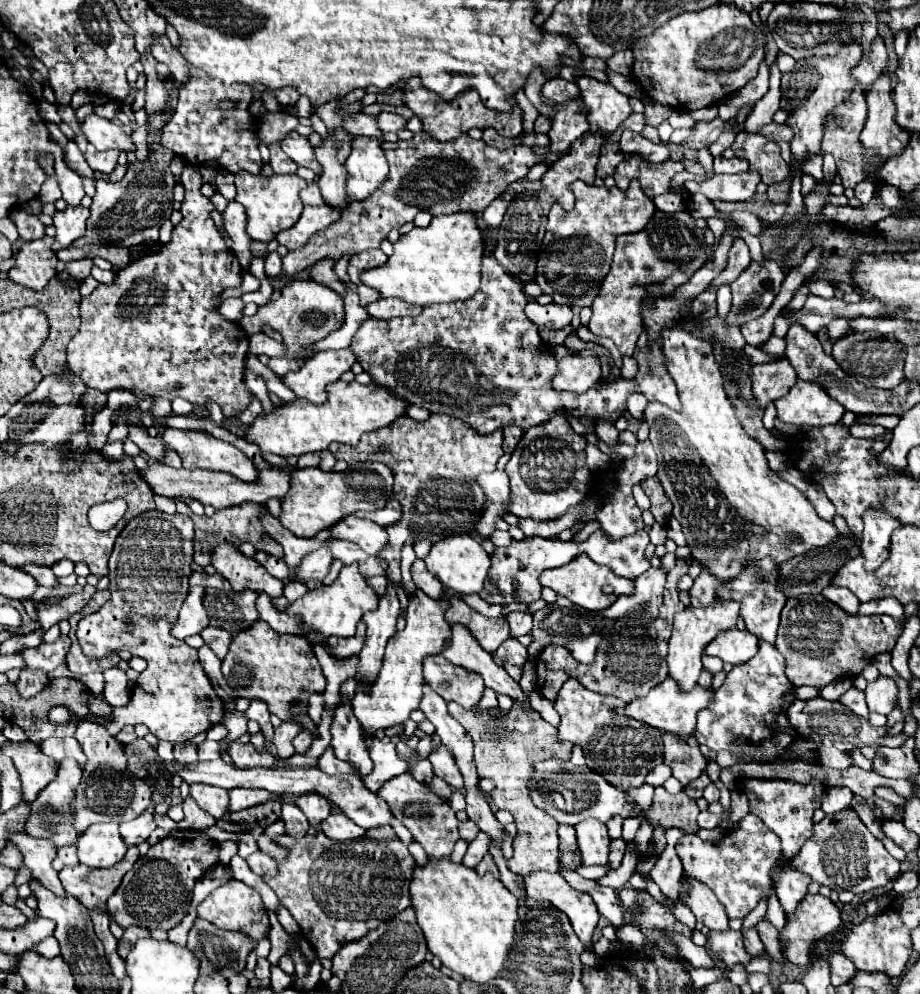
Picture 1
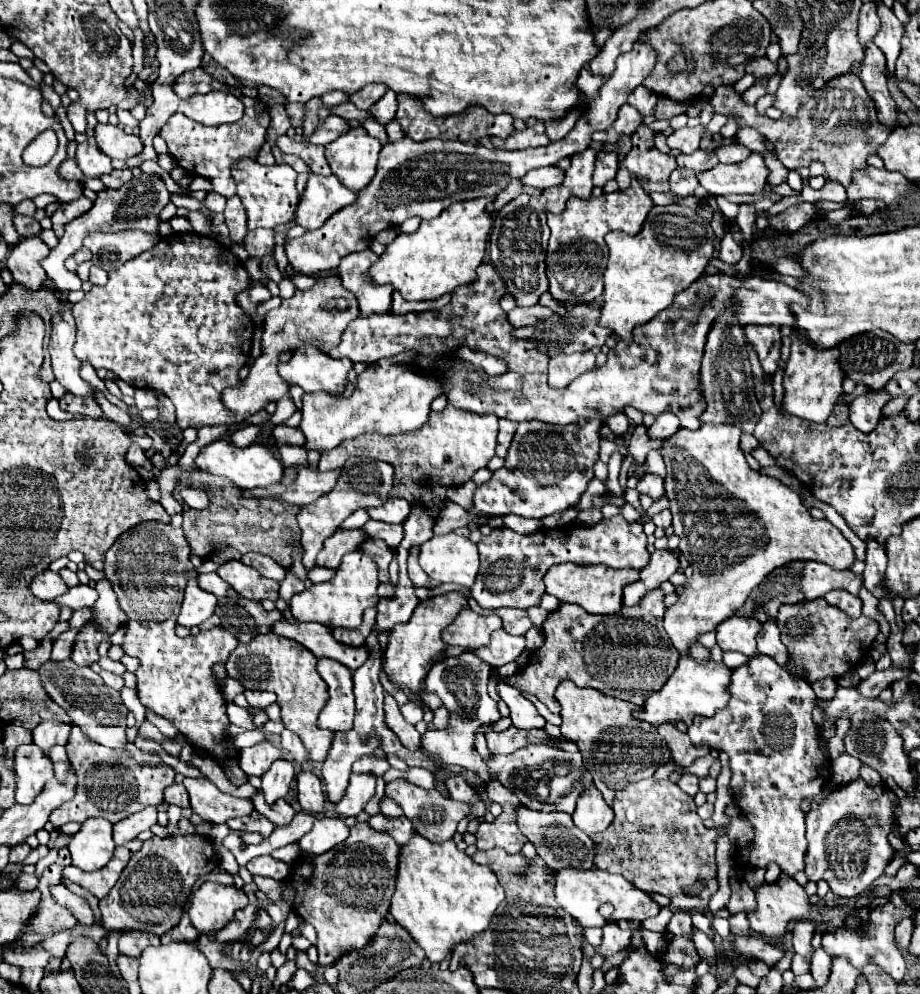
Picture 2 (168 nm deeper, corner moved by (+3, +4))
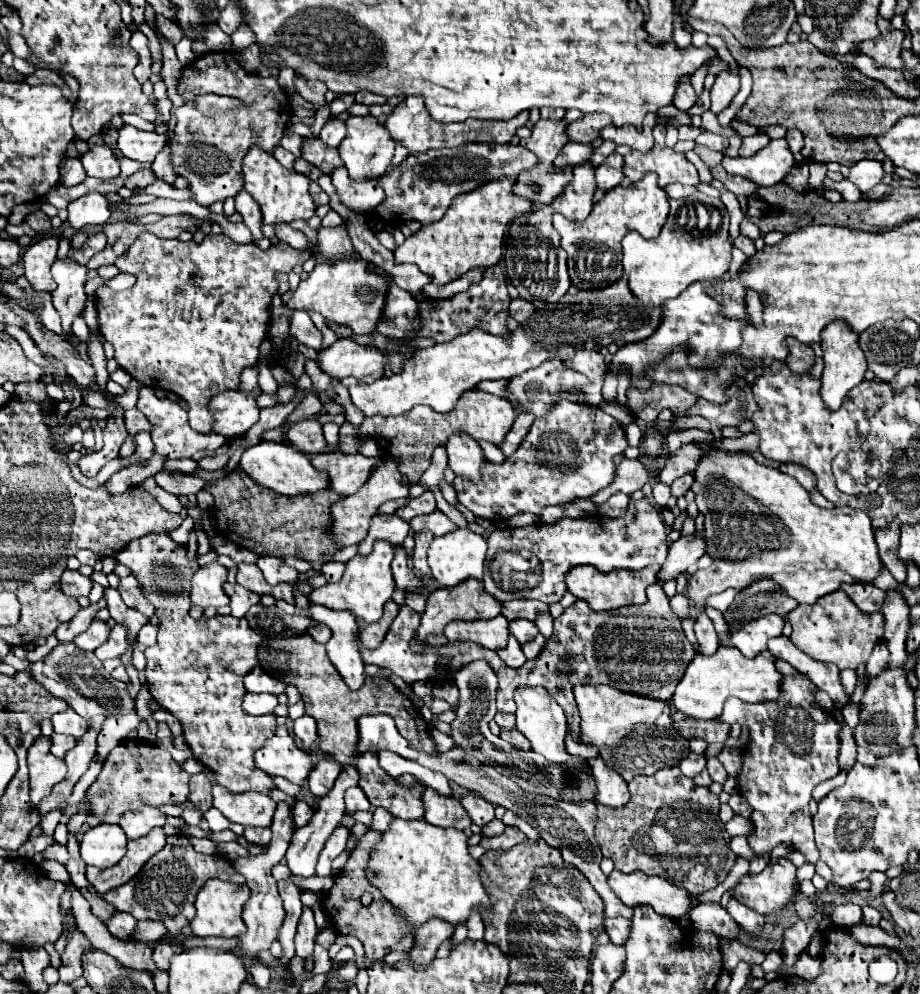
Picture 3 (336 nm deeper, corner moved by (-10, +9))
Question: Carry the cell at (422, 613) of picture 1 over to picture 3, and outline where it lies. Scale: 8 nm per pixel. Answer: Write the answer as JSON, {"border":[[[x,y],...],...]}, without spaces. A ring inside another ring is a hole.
{"border":[[[468,579],[456,587],[444,587],[444,589],[436,589],[428,595],[428,601],[426,601],[426,611],[422,615],[422,623],[418,627],[418,635],[416,639],[410,643],[410,647],[420,653],[424,651],[428,645],[426,645],[426,635],[428,633],[442,633],[444,627],[450,623],[450,621],[456,621],[456,619],[462,619],[462,621],[472,621],[474,617],[482,617],[482,619],[492,619],[496,615],[500,615],[500,609],[502,609],[502,603],[496,601],[492,595],[488,595],[484,591],[484,585],[482,581],[478,579]]]}

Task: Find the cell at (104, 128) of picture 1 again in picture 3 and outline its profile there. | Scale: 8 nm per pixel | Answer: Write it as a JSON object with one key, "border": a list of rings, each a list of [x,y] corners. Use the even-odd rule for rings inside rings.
{"border":[[[124,125],[122,129],[118,129],[118,133],[120,133],[120,137],[118,137],[116,145],[118,145],[122,157],[138,161],[138,163],[152,163],[154,157],[168,143],[166,135],[146,133],[146,131],[132,127],[132,125]]]}

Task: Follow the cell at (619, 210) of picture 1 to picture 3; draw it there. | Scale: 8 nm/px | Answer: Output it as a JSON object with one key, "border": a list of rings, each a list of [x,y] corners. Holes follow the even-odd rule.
{"border":[[[648,173],[644,179],[630,187],[614,187],[604,199],[594,205],[592,213],[582,221],[568,221],[564,215],[554,213],[554,227],[562,237],[562,249],[568,253],[568,273],[578,289],[602,289],[618,281],[622,275],[620,265],[620,241],[628,231],[638,231],[642,237],[654,239],[668,217],[668,195],[658,185],[656,173]]]}

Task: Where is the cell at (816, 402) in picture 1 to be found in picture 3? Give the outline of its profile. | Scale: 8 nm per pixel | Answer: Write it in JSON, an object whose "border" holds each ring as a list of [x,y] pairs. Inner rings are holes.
{"border":[[[834,321],[832,325],[826,325],[820,345],[824,351],[824,363],[826,363],[824,373],[820,377],[822,379],[820,395],[822,395],[824,403],[832,411],[836,411],[842,405],[842,397],[864,379],[868,365],[866,365],[866,357],[864,357],[860,345],[858,345],[858,333],[852,333],[852,329],[848,329],[846,321]]]}

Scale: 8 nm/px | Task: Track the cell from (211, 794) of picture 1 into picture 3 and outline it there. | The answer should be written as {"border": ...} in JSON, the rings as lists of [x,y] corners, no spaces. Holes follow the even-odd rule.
{"border":[[[204,769],[206,777],[212,781],[214,791],[214,807],[232,823],[240,823],[246,827],[270,827],[272,813],[276,811],[276,801],[262,793],[230,793],[222,785],[216,783],[214,775]]]}

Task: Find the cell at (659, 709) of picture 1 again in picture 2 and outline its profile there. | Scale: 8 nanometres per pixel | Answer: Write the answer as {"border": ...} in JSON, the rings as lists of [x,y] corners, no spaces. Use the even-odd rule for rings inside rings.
{"border":[[[691,656],[679,658],[679,666],[669,676],[665,686],[661,690],[653,692],[645,700],[643,708],[639,712],[635,712],[635,718],[647,720],[655,726],[665,724],[665,722],[679,722],[679,720],[685,722],[687,726],[691,726],[695,716],[713,716],[717,712],[717,708],[723,708],[729,700],[725,686],[729,684],[731,672],[733,670],[727,668],[725,664],[715,664],[711,660],[705,664],[699,664]]]}

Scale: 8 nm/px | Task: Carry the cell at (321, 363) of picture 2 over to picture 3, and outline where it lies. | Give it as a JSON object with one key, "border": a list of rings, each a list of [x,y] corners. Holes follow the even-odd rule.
{"border":[[[346,337],[320,351],[318,365],[334,379],[356,377],[372,383],[384,375],[384,353],[376,347],[366,347],[356,343],[352,337]]]}

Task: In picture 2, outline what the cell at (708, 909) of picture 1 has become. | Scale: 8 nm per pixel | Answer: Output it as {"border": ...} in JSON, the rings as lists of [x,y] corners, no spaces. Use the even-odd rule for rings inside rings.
{"border":[[[639,780],[629,784],[625,790],[619,790],[613,800],[615,820],[601,834],[591,836],[597,844],[595,864],[601,870],[609,870],[625,876],[631,884],[645,892],[659,892],[671,900],[679,910],[699,910],[703,912],[709,906],[711,896],[717,892],[717,864],[715,864],[715,840],[717,832],[703,826],[703,820],[697,816],[697,806],[689,794],[685,794],[677,784],[669,780],[655,782]]]}

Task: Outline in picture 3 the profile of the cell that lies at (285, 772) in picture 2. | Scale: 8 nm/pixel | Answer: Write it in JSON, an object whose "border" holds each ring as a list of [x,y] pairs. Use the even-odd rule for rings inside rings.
{"border":[[[278,803],[278,809],[276,809],[276,815],[274,815],[274,821],[272,821],[272,827],[270,829],[272,829],[272,841],[270,841],[270,845],[268,845],[268,849],[264,853],[254,855],[254,857],[238,857],[238,859],[232,859],[230,861],[232,865],[236,861],[236,871],[246,877],[248,889],[252,891],[250,893],[250,899],[246,901],[246,909],[244,909],[244,923],[248,927],[248,931],[240,937],[242,947],[244,947],[244,953],[248,957],[252,957],[252,959],[256,957],[258,951],[270,949],[270,945],[276,941],[278,929],[280,929],[280,925],[284,921],[284,907],[282,907],[282,901],[280,901],[280,895],[278,895],[276,879],[272,877],[270,871],[286,855],[290,837],[294,835],[290,811],[288,811],[288,805],[286,803]]]}

